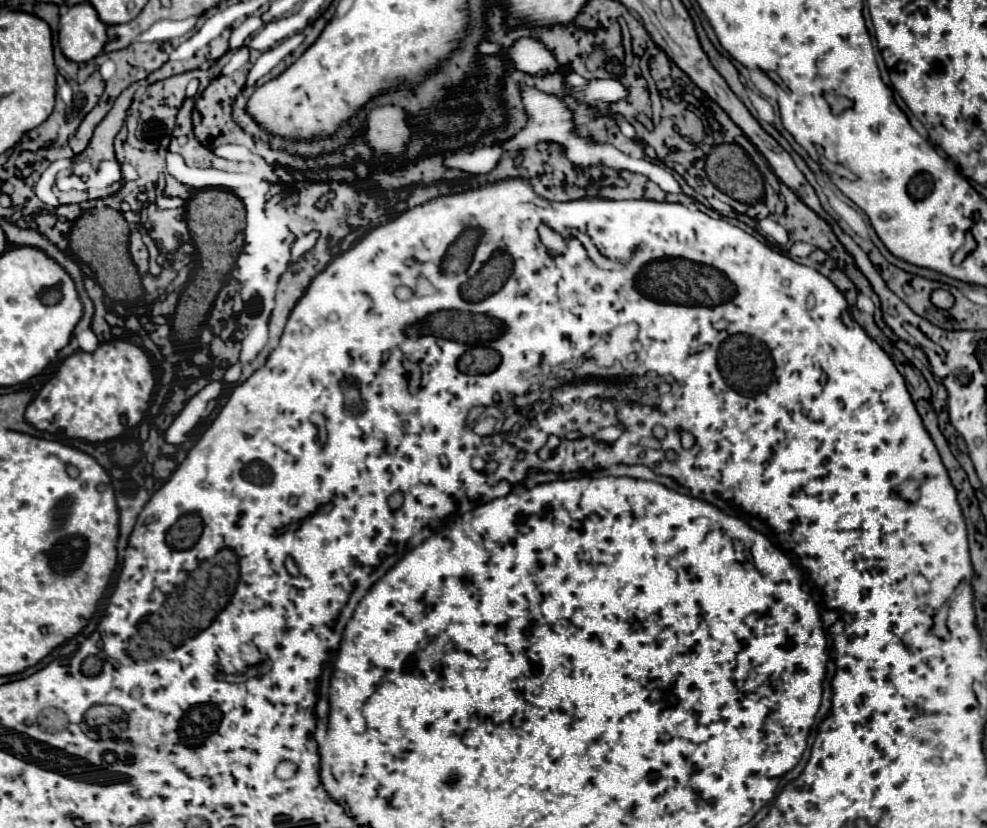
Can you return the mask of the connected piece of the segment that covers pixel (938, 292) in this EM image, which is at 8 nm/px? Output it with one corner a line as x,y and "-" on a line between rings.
934,289
932,291
932,303
938,307
938,309
950,309
954,305
954,297
950,291
946,289

